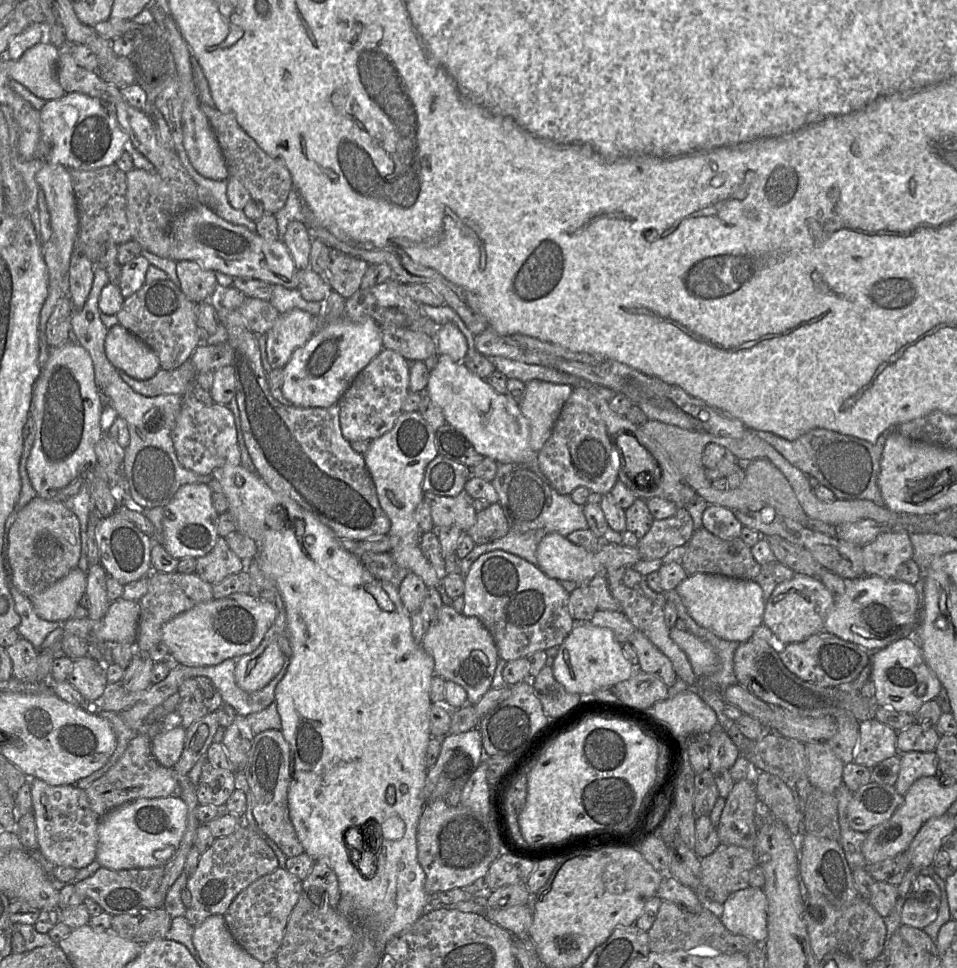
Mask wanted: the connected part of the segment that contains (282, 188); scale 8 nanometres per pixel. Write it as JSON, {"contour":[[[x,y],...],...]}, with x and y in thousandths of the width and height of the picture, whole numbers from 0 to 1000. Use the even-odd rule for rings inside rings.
{"contour":[[[209,107],[230,150],[239,181],[250,186],[266,208],[274,210],[276,218],[287,221],[297,214],[306,195],[303,177],[293,163],[285,163],[274,155],[249,128],[245,118],[232,117],[226,111]]]}

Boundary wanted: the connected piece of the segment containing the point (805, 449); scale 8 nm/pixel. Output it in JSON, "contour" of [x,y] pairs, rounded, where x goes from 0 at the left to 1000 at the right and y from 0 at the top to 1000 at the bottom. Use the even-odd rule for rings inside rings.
{"contour":[[[781,441],[784,446],[789,446],[797,455],[808,461],[821,475],[829,481],[833,482],[842,492],[852,493],[856,499],[867,505],[876,517],[898,517],[898,515],[916,515],[915,512],[923,514],[917,501],[917,493],[920,489],[920,476],[923,468],[928,447],[918,450],[916,457],[911,459],[905,455],[879,448],[869,444],[852,442],[839,448],[831,455],[822,455],[811,448],[787,444]]]}

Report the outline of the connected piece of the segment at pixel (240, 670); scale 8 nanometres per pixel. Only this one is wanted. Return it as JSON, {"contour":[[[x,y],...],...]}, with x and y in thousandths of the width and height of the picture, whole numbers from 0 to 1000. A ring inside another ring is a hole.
{"contour":[[[280,652],[268,671],[250,680],[246,691],[247,706],[257,715],[271,714],[288,699],[297,683],[292,657]]]}

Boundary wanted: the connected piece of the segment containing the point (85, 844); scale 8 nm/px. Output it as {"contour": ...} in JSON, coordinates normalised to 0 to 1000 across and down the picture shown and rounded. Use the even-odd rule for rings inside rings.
{"contour":[[[33,804],[32,820],[39,869],[45,884],[57,895],[87,898],[100,887],[104,844],[96,837],[89,816],[77,811],[55,812]]]}

